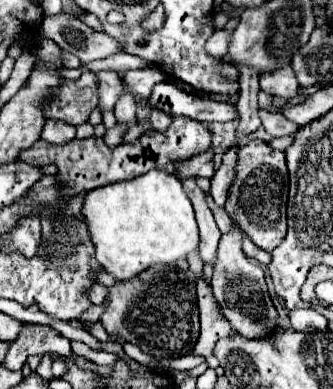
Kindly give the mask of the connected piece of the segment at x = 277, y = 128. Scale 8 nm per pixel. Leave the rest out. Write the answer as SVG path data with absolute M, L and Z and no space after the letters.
M259 109L259 116L266 132L273 138L289 135L300 127L288 121L282 113L269 113Z

